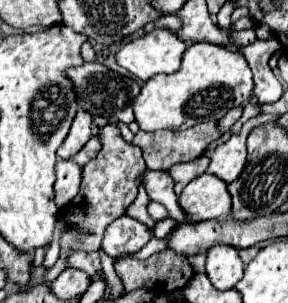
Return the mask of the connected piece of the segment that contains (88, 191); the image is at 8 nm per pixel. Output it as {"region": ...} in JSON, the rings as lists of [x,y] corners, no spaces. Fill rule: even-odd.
{"region":[[[116,123],[107,124],[99,131],[99,141],[101,141],[101,151],[97,153],[95,159],[89,161],[85,167],[83,167],[83,185],[81,185],[81,191],[79,191],[79,199],[75,201],[75,215],[69,215],[65,217],[69,225],[73,227],[67,227],[65,233],[63,233],[63,239],[61,239],[61,255],[57,259],[57,263],[51,267],[51,269],[45,269],[45,267],[33,267],[31,271],[31,281],[47,281],[51,283],[65,267],[65,257],[71,249],[83,249],[83,251],[97,251],[99,245],[101,245],[101,237],[103,237],[103,231],[107,229],[107,225],[111,221],[115,221],[117,217],[121,217],[125,213],[125,209],[135,201],[137,197],[137,187],[141,185],[141,177],[143,173],[147,171],[145,167],[145,161],[141,157],[141,149],[127,143],[117,128]],[[75,227],[81,227],[85,229],[89,235],[85,239],[77,239],[75,235]]]}

